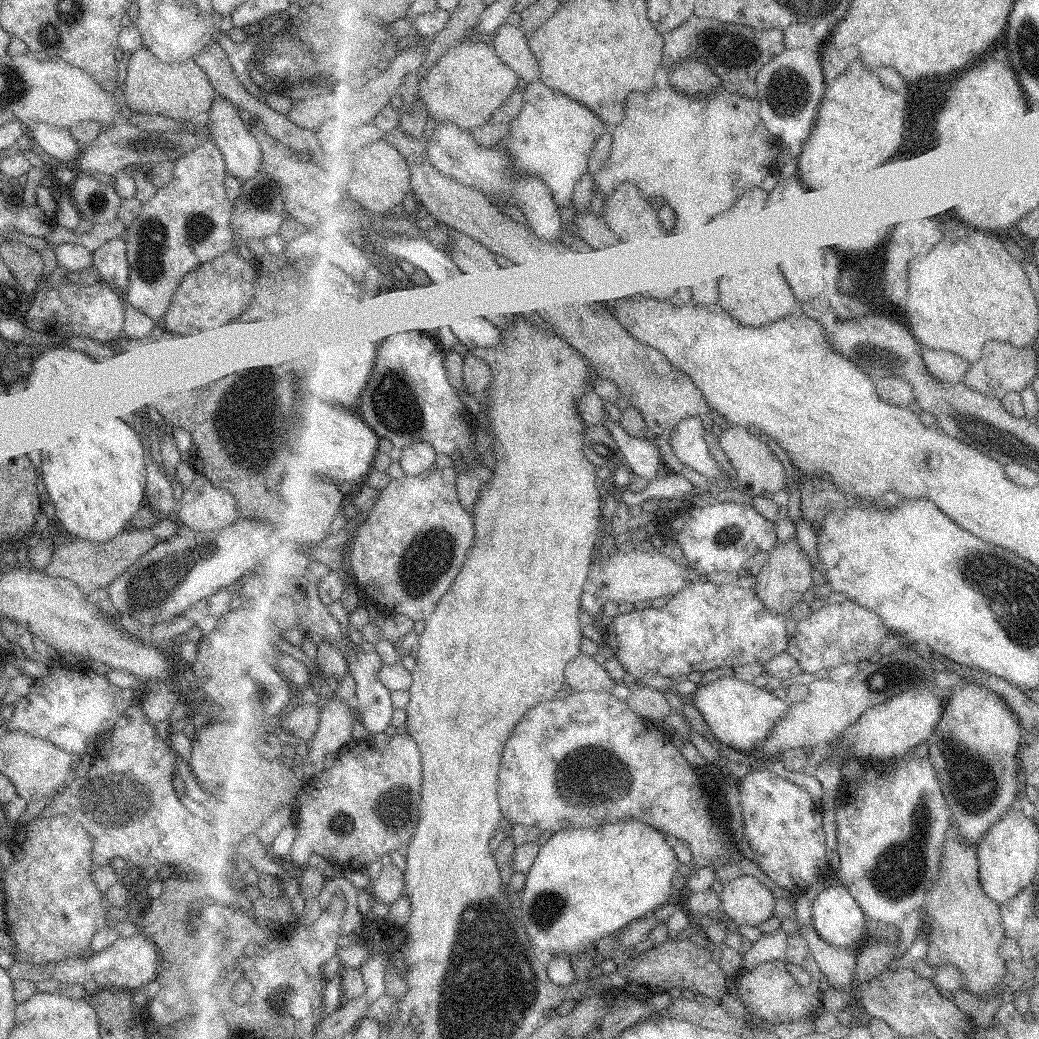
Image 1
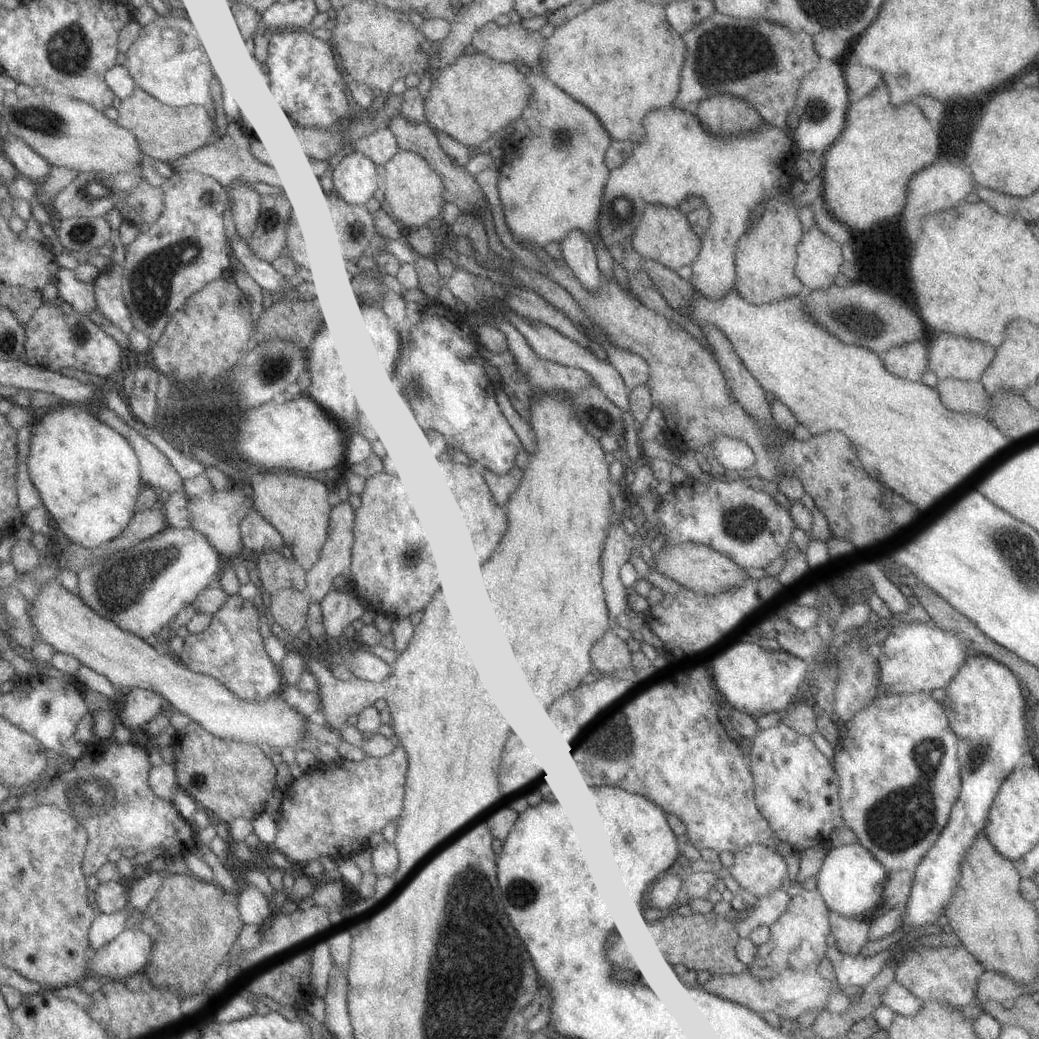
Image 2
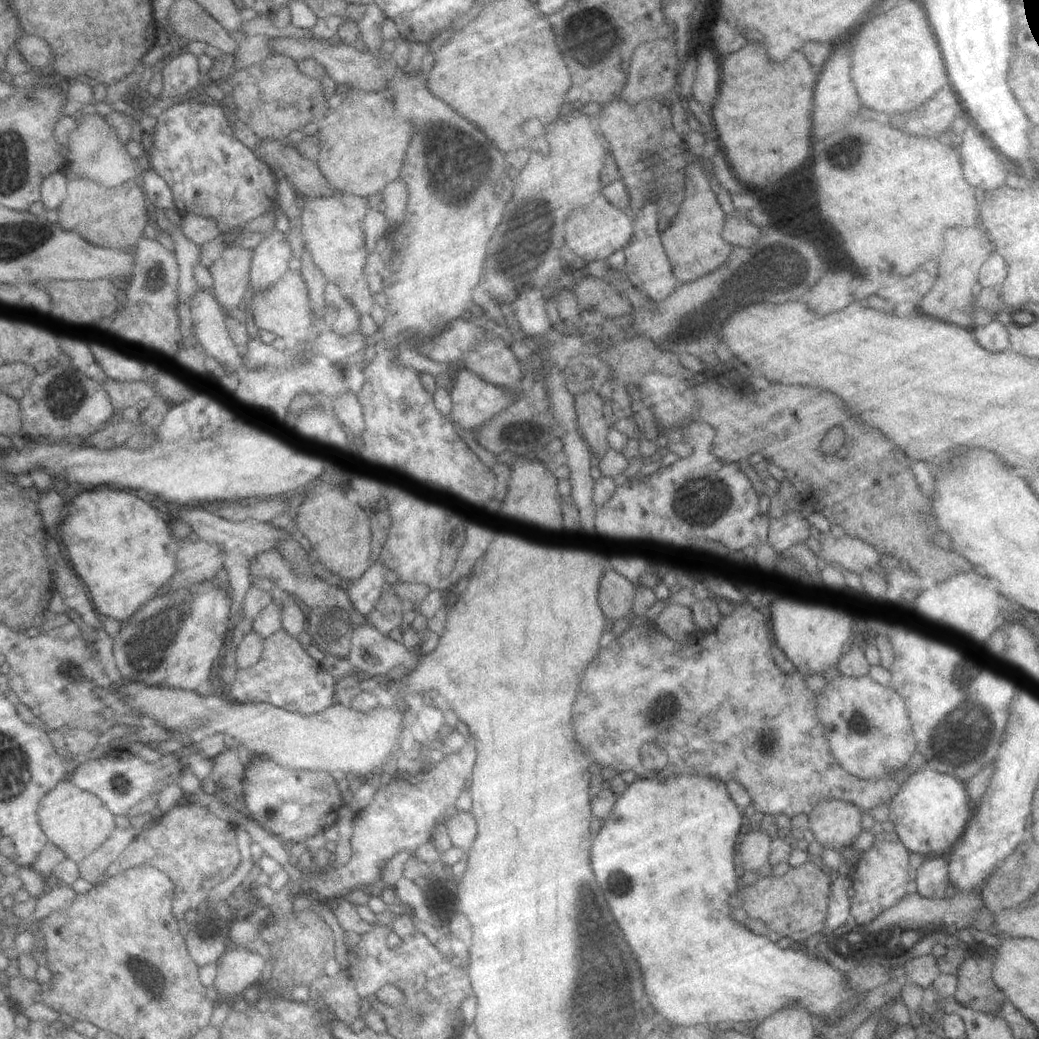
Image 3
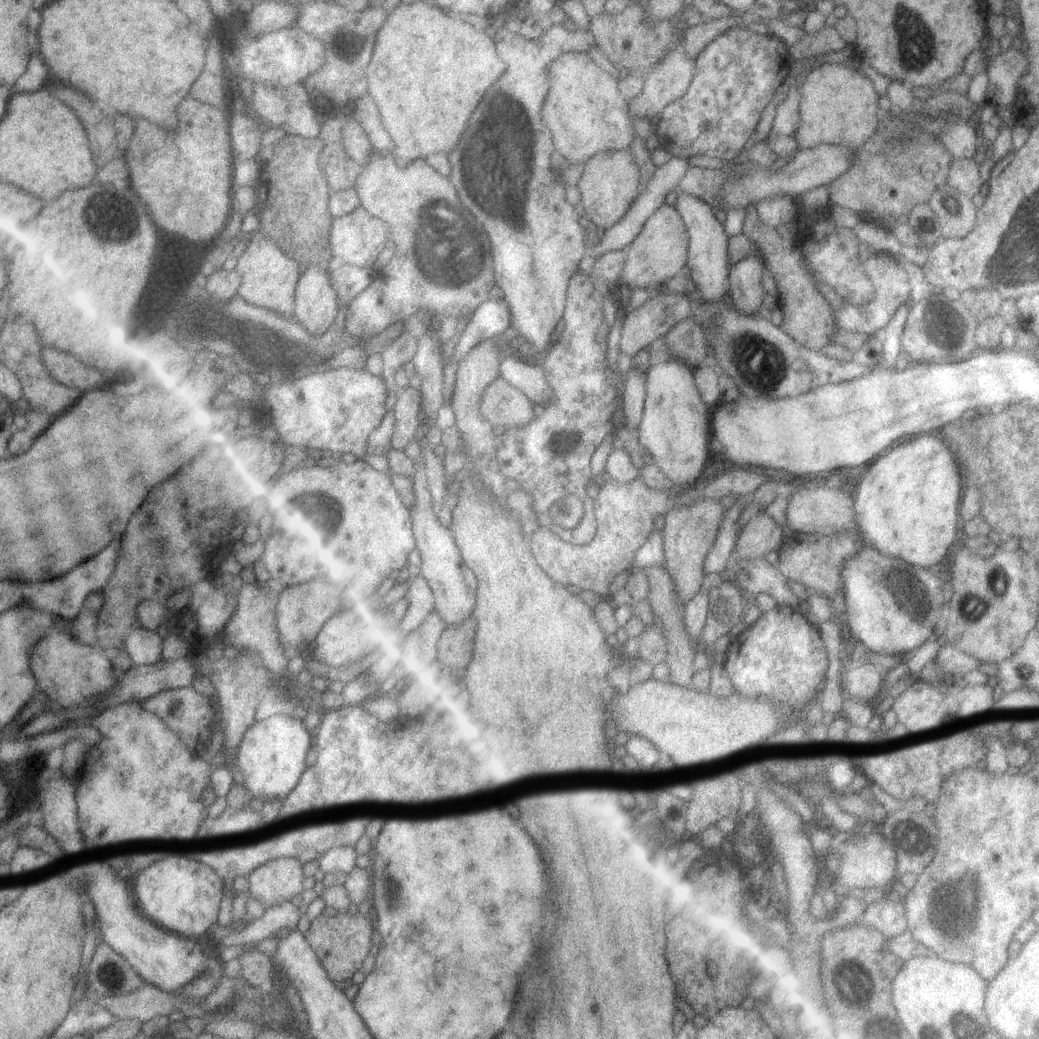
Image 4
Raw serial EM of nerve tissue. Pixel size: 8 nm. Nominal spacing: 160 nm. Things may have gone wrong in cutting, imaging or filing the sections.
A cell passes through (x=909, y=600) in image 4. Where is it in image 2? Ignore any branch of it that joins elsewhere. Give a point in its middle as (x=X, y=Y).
(x=141, y=590)

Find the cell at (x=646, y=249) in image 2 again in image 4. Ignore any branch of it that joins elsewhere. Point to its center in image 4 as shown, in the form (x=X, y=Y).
(x=358, y=238)

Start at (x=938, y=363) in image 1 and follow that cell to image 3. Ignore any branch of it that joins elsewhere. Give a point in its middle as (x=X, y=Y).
(x=893, y=289)

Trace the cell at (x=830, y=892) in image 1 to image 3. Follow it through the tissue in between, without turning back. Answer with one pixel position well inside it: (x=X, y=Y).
(x=929, y=812)

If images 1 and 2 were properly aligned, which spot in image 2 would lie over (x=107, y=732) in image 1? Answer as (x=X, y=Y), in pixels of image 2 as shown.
(x=86, y=727)

